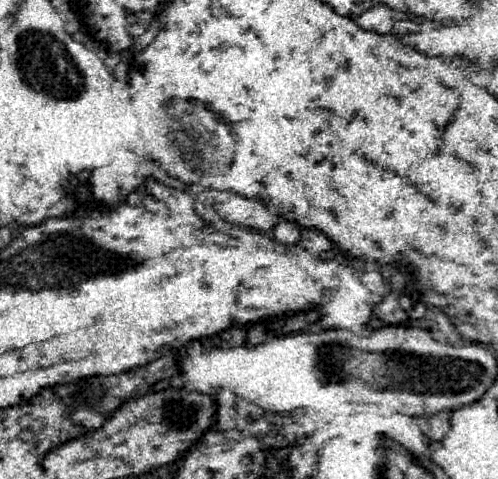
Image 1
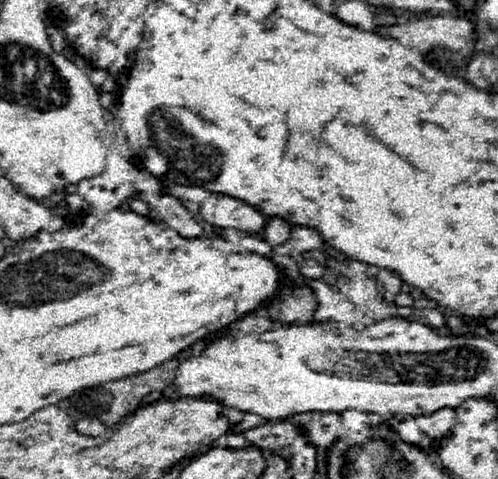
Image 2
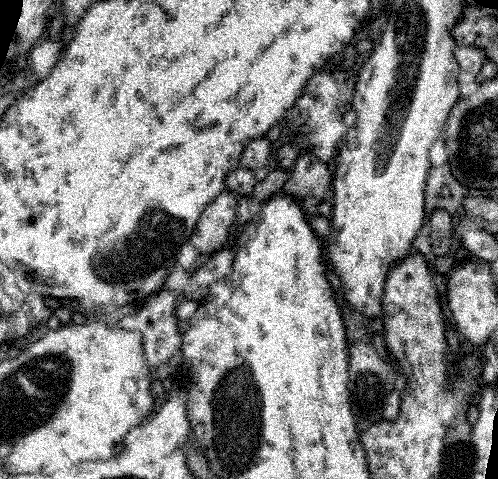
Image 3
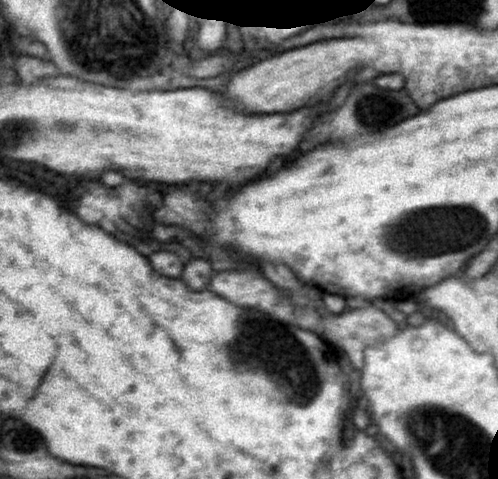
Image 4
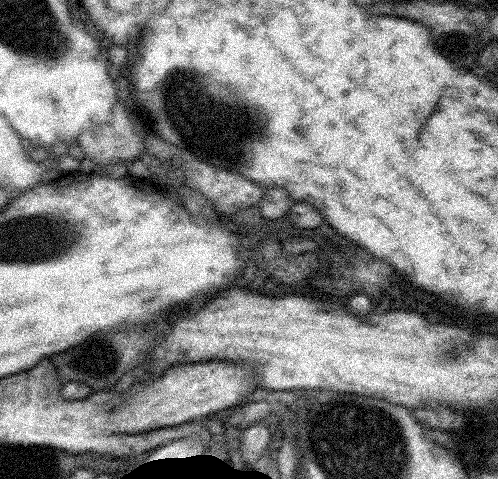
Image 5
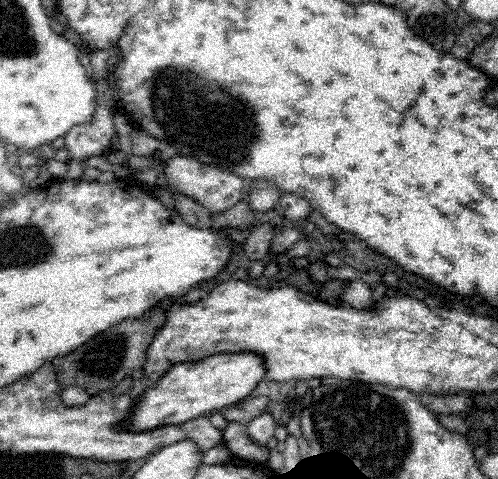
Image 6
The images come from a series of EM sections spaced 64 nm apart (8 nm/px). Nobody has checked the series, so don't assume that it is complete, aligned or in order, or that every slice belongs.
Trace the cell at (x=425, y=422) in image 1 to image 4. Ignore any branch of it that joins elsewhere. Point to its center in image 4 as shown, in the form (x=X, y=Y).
(x=27, y=68)

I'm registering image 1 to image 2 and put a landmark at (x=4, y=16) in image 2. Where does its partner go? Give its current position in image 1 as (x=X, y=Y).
(x=23, y=1)

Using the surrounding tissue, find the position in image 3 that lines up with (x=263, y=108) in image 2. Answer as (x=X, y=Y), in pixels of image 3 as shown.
(x=118, y=165)

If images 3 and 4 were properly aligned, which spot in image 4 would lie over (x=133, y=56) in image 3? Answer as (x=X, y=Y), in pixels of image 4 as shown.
(x=92, y=402)

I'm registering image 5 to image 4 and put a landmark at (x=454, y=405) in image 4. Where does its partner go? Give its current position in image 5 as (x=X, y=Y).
(x=24, y=64)

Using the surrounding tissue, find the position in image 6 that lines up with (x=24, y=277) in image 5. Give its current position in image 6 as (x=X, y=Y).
(x=19, y=284)

